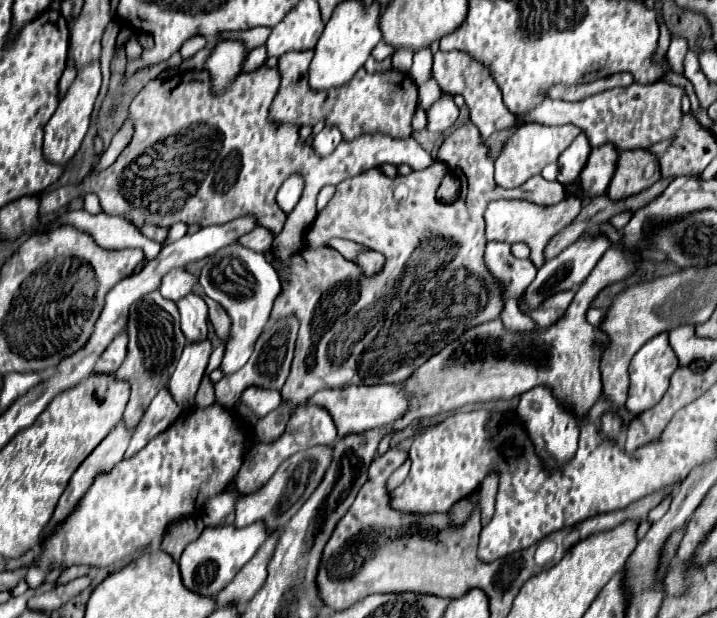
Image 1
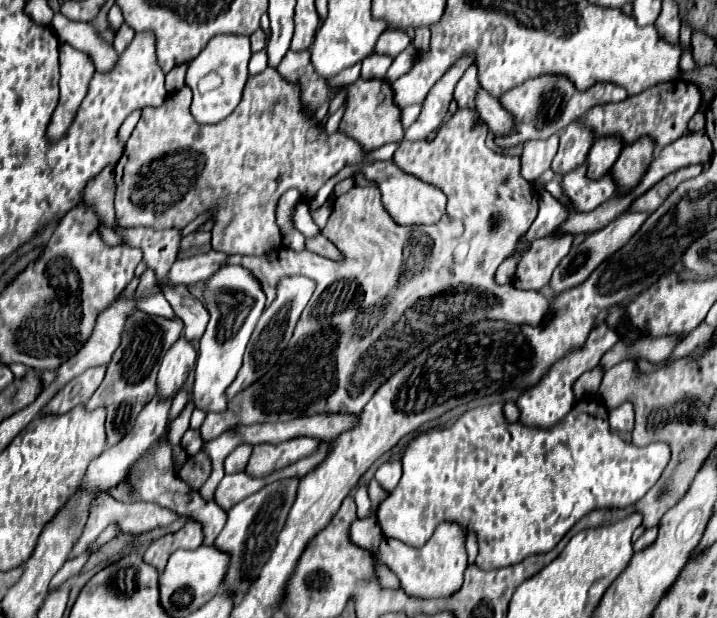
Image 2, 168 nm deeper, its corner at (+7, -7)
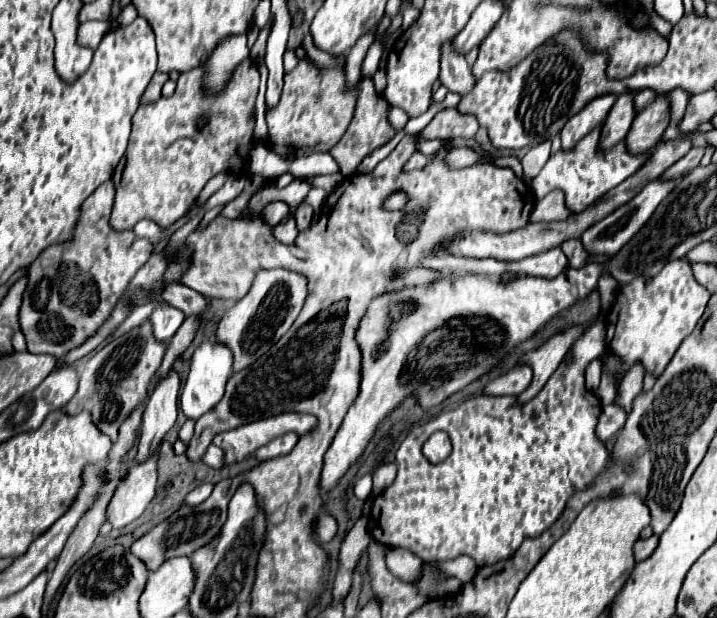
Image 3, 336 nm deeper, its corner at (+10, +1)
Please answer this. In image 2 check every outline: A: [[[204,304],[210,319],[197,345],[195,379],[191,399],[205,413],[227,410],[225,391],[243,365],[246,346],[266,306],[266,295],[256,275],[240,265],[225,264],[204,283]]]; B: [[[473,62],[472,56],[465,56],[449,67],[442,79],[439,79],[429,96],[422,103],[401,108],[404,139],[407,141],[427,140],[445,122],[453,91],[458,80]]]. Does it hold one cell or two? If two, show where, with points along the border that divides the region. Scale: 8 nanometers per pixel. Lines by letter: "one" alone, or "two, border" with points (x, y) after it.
A: one
B: two, border (421, 103), (418, 116), (404, 129)

